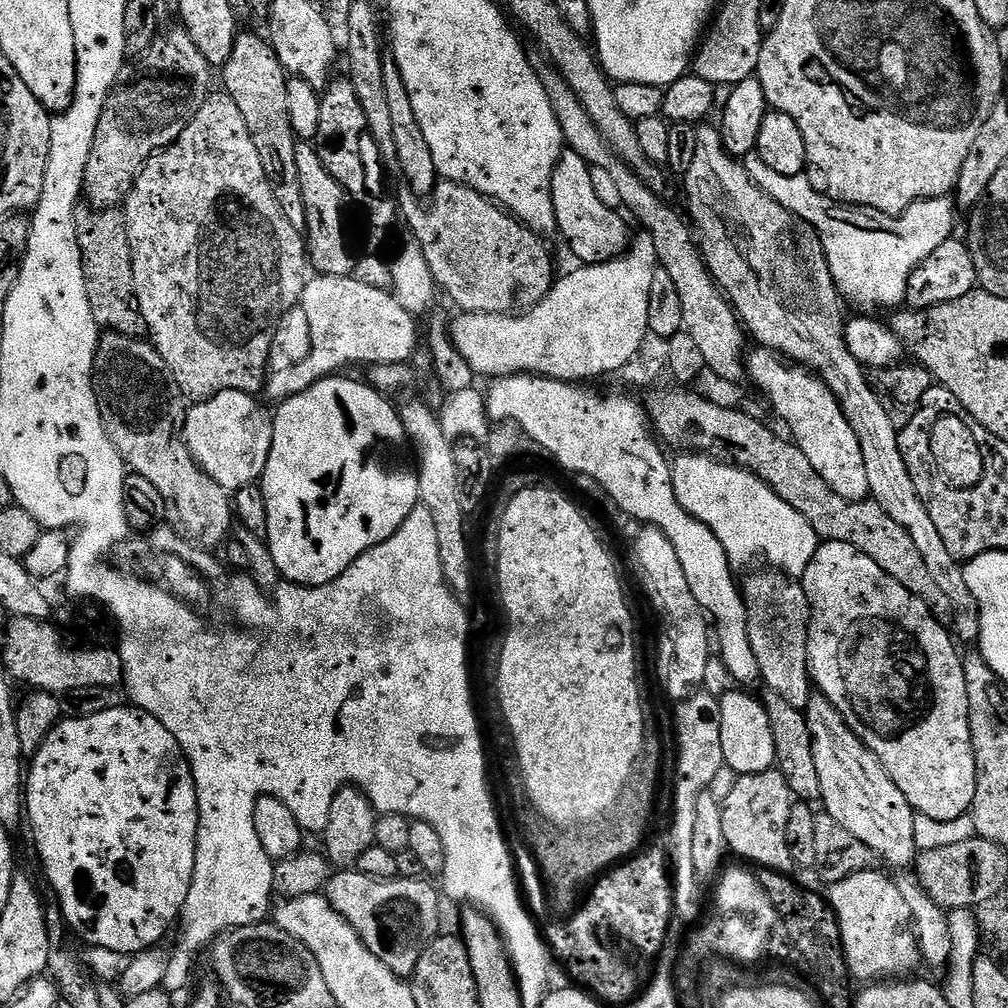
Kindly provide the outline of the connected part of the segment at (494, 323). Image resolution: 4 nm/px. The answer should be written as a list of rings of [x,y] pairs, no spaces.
[[[640,234],[617,260],[580,266],[577,272],[559,277],[547,298],[527,314],[457,315],[451,321],[452,342],[480,378],[528,373],[552,380],[592,382],[595,376],[619,373],[649,333],[650,286],[657,267],[654,238]]]

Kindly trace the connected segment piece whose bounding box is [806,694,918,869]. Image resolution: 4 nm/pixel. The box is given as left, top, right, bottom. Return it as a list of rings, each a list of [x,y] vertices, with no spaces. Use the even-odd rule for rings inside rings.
[[[813,695],[806,715],[814,746],[814,764],[818,766],[823,811],[838,818],[841,826],[846,826],[854,838],[866,842],[872,853],[879,859],[881,856],[890,867],[911,869],[918,855],[914,834],[917,813],[906,802],[906,794],[894,786],[882,762],[859,740],[826,697]]]

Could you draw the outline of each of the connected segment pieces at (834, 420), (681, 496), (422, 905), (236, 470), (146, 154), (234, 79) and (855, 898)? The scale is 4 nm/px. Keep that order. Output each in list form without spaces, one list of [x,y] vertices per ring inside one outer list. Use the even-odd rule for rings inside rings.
[[[753,347],[750,352],[750,376],[756,379],[766,399],[772,403],[780,420],[789,428],[791,439],[806,454],[814,470],[846,502],[862,502],[871,497],[870,478],[866,475],[866,458],[862,458],[862,446],[854,426],[846,418],[836,396],[824,385],[817,373],[785,362],[770,348]]]
[[[703,454],[677,456],[680,457],[671,465],[674,494],[689,514],[705,523],[718,536],[733,569],[746,567],[752,559],[765,560],[769,569],[793,578],[803,577],[806,566],[810,566],[810,558],[814,558],[816,553],[818,537],[810,522],[806,522],[806,518],[802,518],[794,506],[782,502],[782,498],[778,498],[778,494],[774,494],[774,490],[770,490],[770,486],[766,486],[766,482],[759,480],[753,472],[738,468],[735,464],[725,464]]]
[[[340,870],[328,881],[326,895],[330,906],[346,920],[362,938],[362,942],[398,977],[411,977],[418,958],[440,928],[441,893],[428,878],[419,880],[375,880],[355,870]]]
[[[226,390],[209,400],[193,403],[184,417],[184,440],[196,464],[232,494],[257,483],[270,458],[272,416],[260,409],[256,399],[250,392]]]
[[[175,27],[165,36],[157,35],[150,50],[121,75],[108,96],[84,174],[83,195],[93,209],[120,208],[144,165],[180,137],[210,98],[214,69],[194,46],[194,38],[183,27]]]
[[[244,31],[237,35],[234,50],[222,69],[223,91],[235,102],[238,110],[242,110],[242,118],[246,118],[246,126],[262,158],[262,170],[266,170],[274,198],[278,198],[278,206],[282,206],[282,214],[286,214],[286,222],[303,233],[306,229],[306,202],[302,202],[302,182],[298,182],[298,165],[294,159],[298,141],[290,126],[290,106],[286,106],[289,77],[271,43],[261,36]]]
[[[876,871],[854,874],[831,885],[826,892],[826,899],[840,923],[849,973],[857,981],[868,980],[864,982],[904,978],[912,974],[907,972],[914,971],[922,964],[910,906],[906,906],[906,898],[902,898],[899,883]]]

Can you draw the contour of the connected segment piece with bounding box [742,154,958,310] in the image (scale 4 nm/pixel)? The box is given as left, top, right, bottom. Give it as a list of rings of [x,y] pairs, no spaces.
[[[755,154],[743,157],[742,163],[754,183],[763,192],[770,194],[770,198],[789,208],[797,218],[803,217],[812,222],[820,212],[820,221],[815,221],[814,227],[820,233],[832,276],[841,293],[860,307],[857,309],[899,309],[908,299],[912,271],[926,258],[930,258],[930,254],[934,254],[942,242],[953,239],[952,227],[956,224],[958,208],[948,196],[920,200],[900,216],[887,216],[873,208],[837,204],[814,190],[807,175],[778,174]]]

